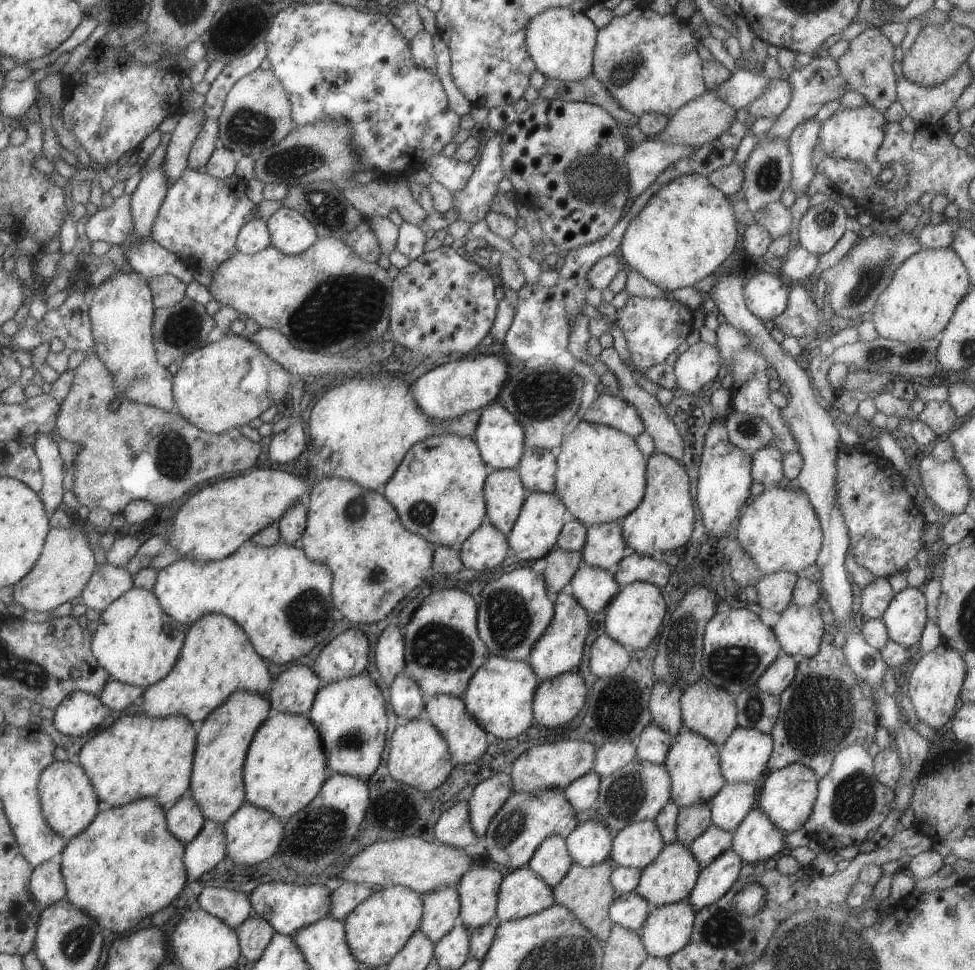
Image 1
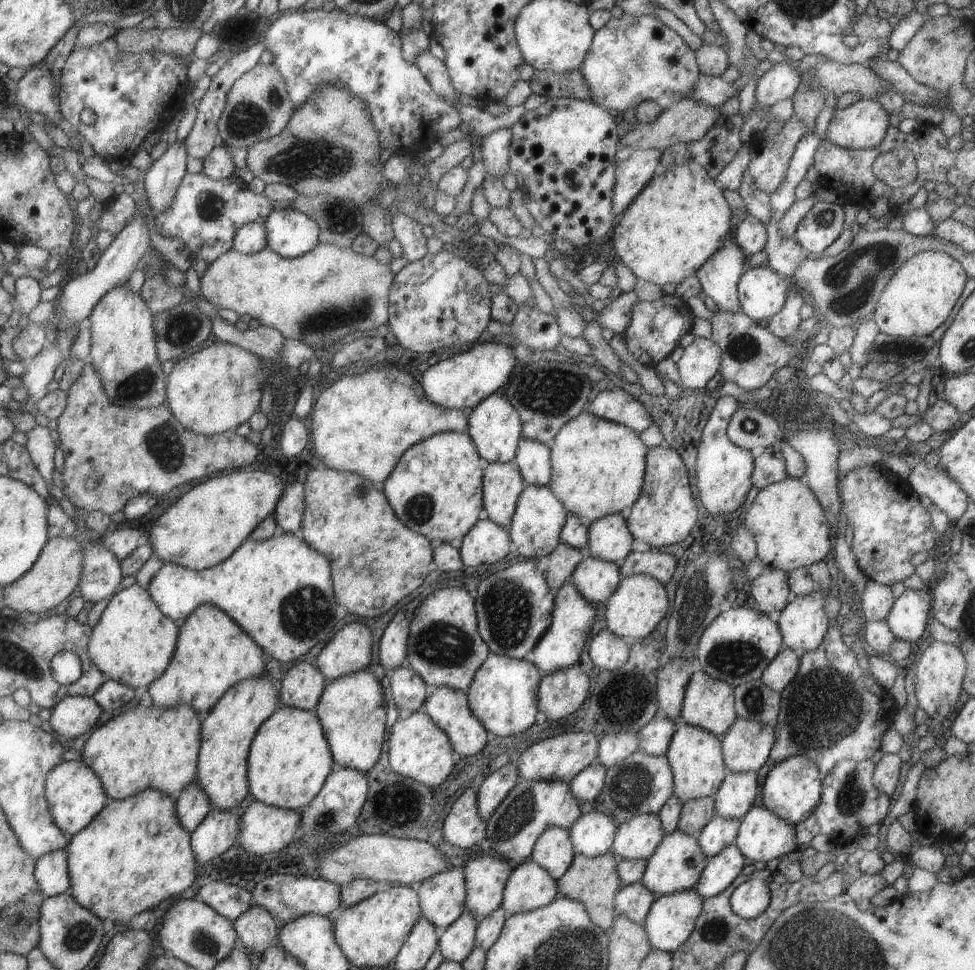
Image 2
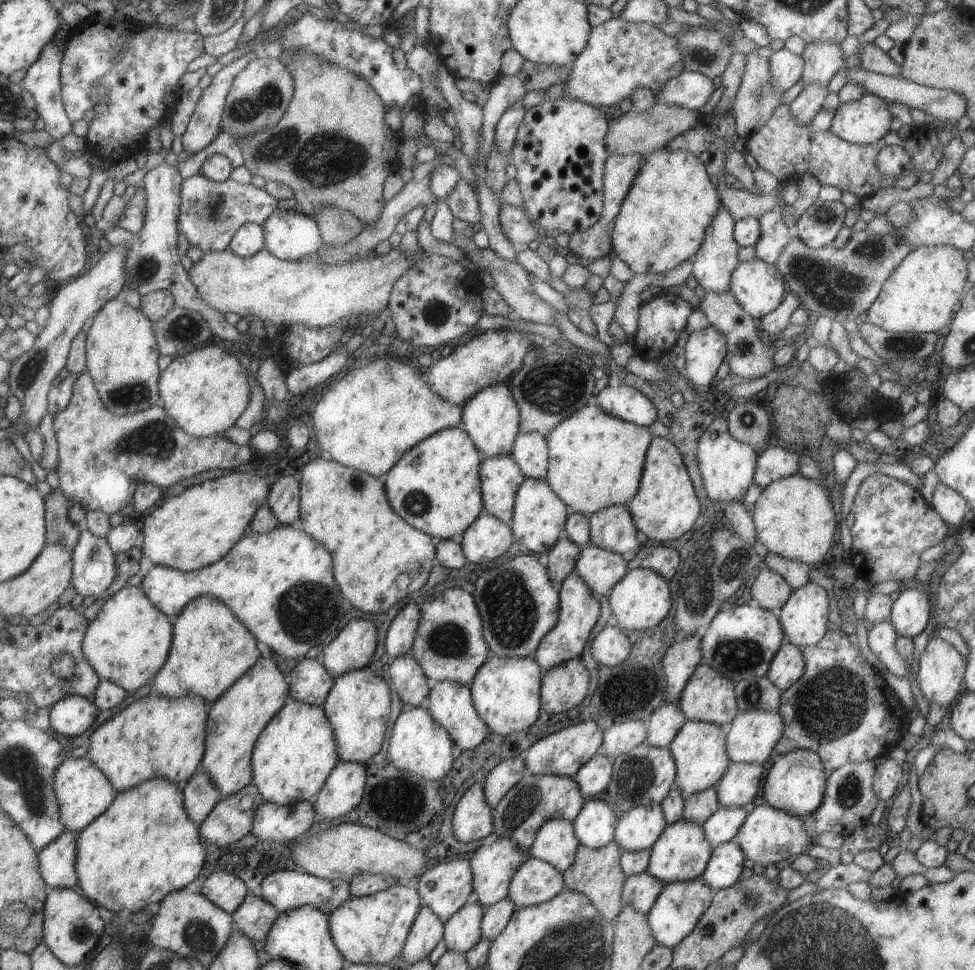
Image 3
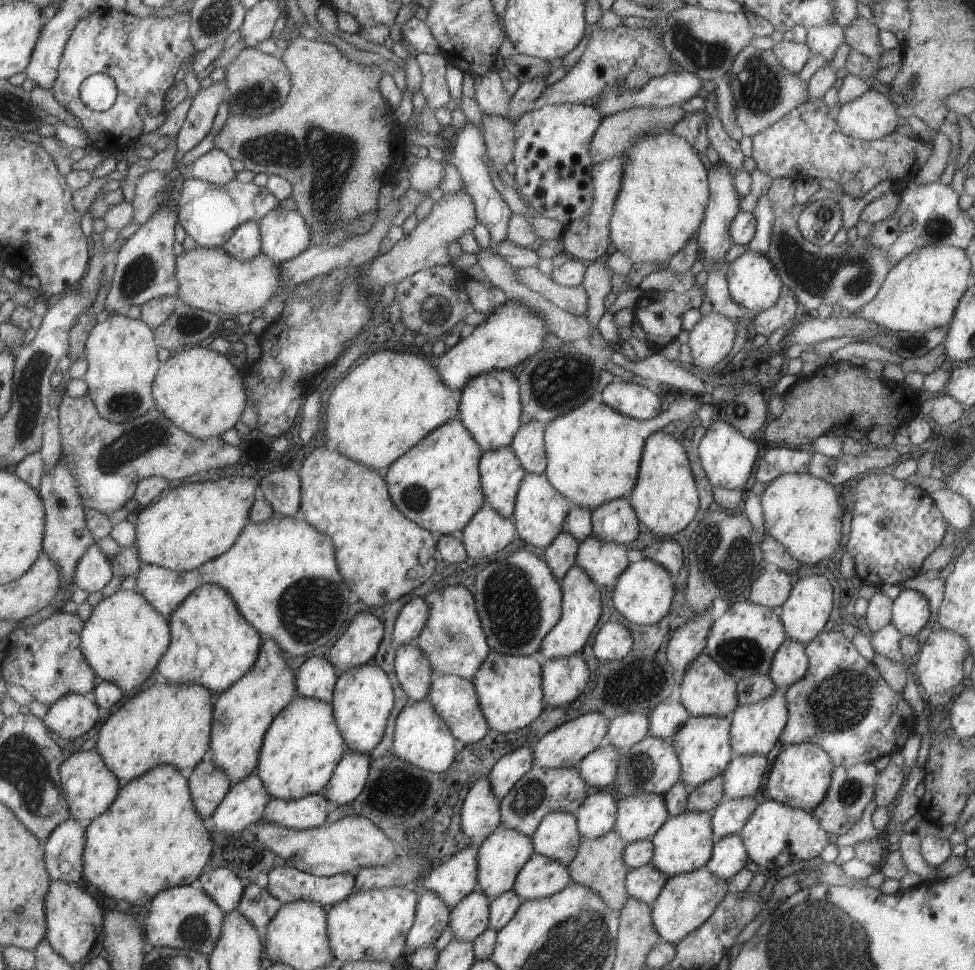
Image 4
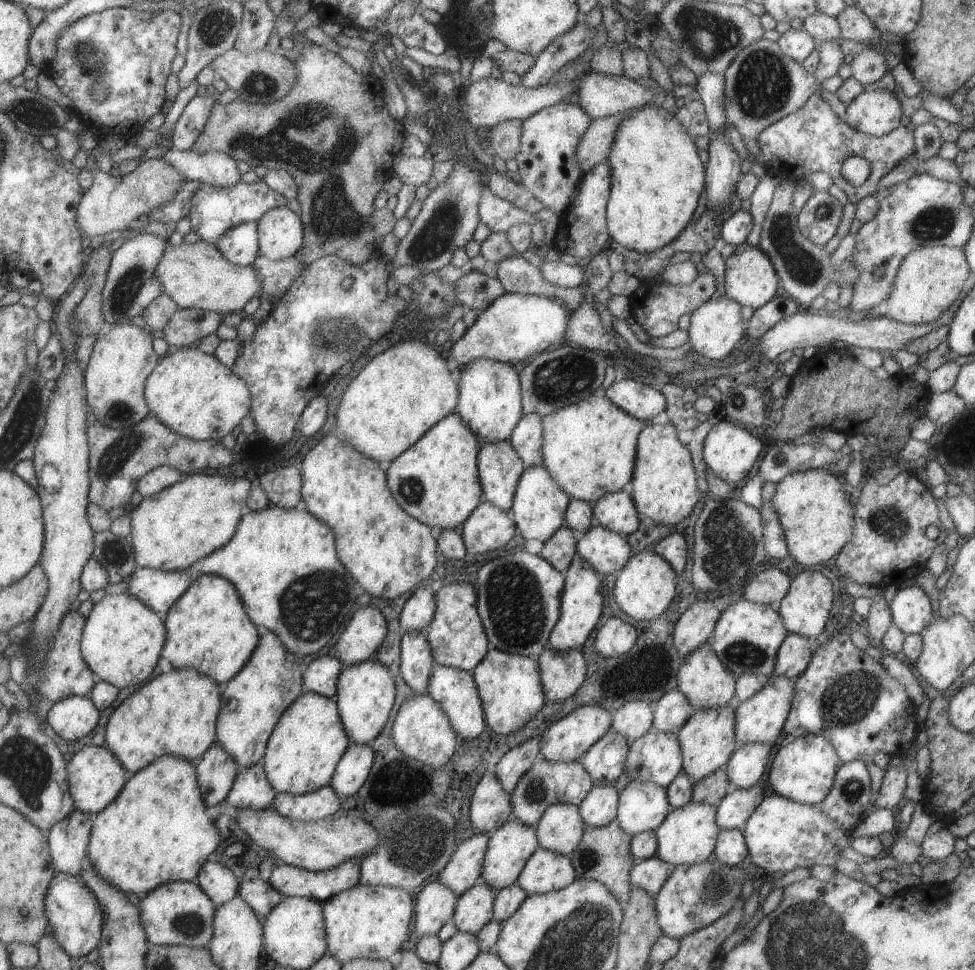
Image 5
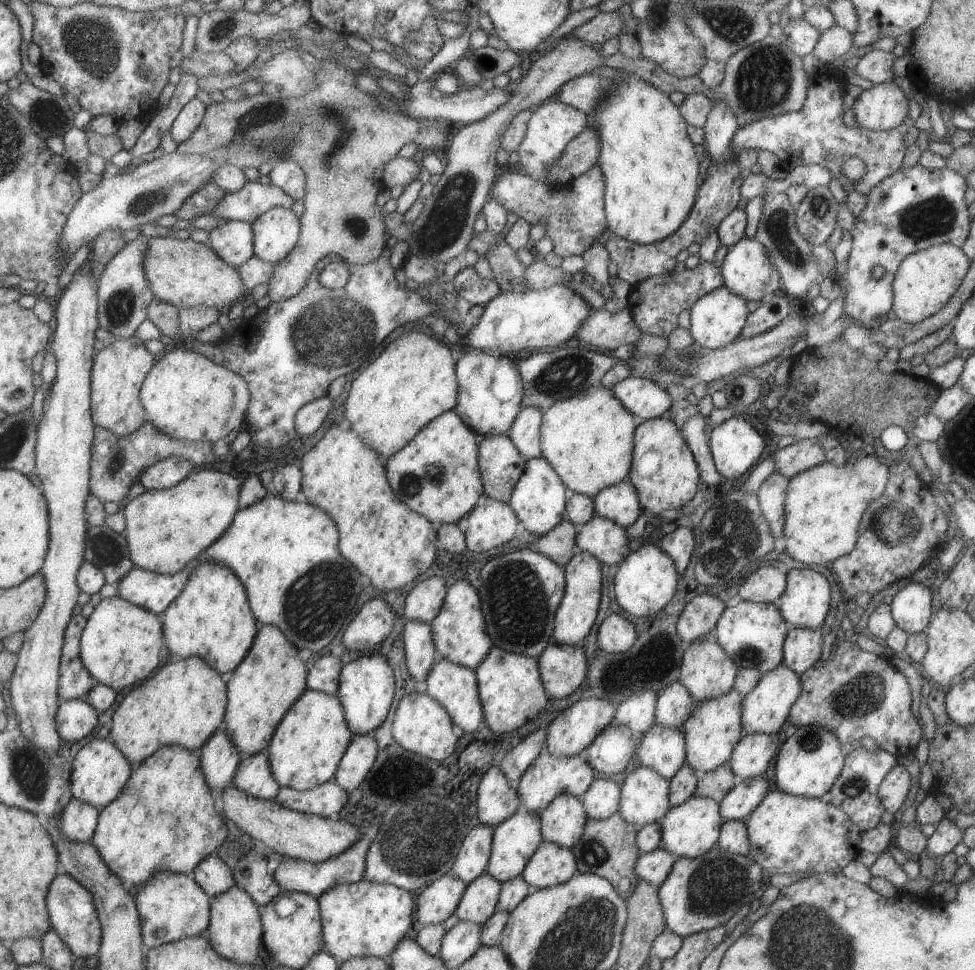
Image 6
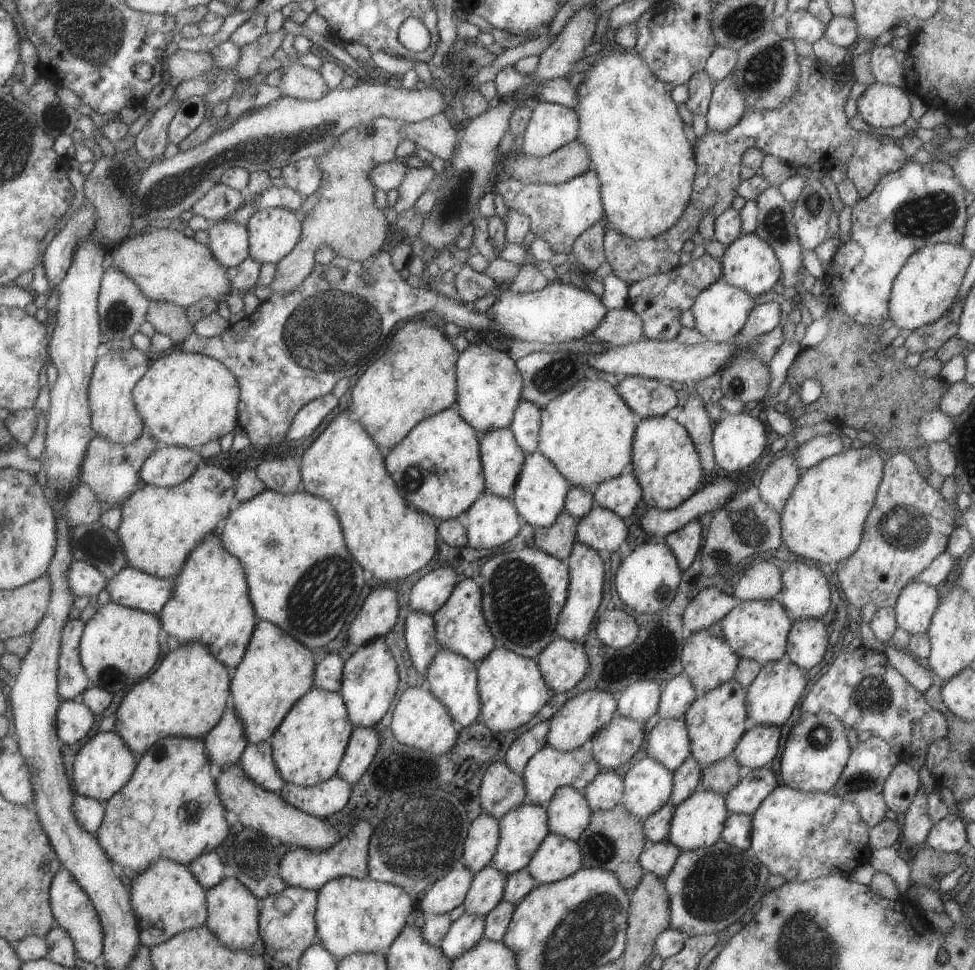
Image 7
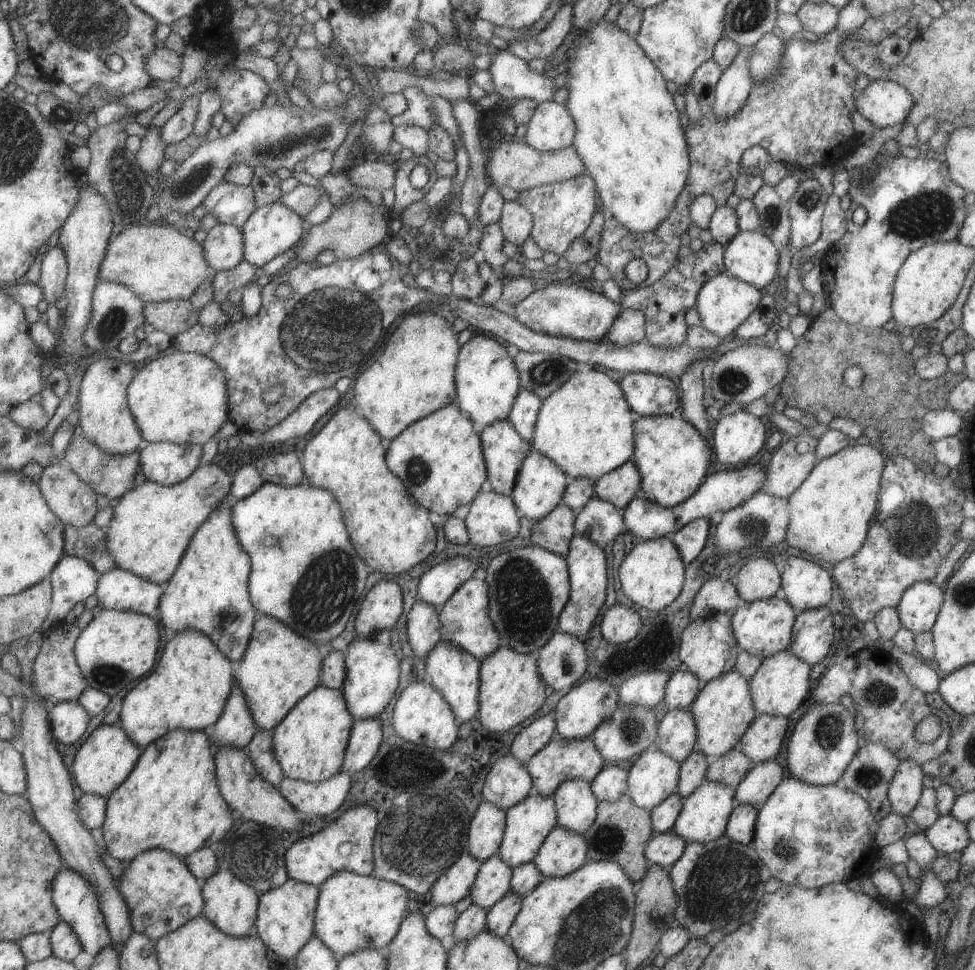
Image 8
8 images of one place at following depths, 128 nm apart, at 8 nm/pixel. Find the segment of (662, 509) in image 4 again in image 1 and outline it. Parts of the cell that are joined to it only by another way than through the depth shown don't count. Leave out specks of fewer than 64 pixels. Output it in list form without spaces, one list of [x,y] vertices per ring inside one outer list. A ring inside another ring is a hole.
[[[653,452],[646,458],[645,492],[641,502],[619,520],[625,544],[636,554],[656,557],[683,546],[693,528],[693,502],[687,472],[680,461]]]

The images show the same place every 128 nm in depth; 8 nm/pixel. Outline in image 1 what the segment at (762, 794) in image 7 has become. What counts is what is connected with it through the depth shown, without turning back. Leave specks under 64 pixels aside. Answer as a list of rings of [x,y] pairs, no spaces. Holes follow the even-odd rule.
[[[710,824],[703,834],[699,834],[688,845],[689,852],[697,860],[699,868],[707,866],[717,856],[724,852],[731,851],[733,832],[727,832],[723,828],[717,828],[715,824]]]

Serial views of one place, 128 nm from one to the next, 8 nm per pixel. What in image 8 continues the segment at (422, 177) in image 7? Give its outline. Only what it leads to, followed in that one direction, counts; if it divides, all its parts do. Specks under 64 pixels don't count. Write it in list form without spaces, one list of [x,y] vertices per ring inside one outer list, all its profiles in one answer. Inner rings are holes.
[[[425,155],[413,156],[411,159],[402,161],[401,164],[399,164],[399,168],[395,171],[395,182],[392,186],[394,190],[394,203],[390,208],[391,215],[399,218],[400,212],[404,208],[424,198],[435,180],[437,180],[435,165],[431,163]],[[417,164],[425,166],[428,172],[428,181],[419,189],[413,187],[409,182],[409,172],[411,172]]]

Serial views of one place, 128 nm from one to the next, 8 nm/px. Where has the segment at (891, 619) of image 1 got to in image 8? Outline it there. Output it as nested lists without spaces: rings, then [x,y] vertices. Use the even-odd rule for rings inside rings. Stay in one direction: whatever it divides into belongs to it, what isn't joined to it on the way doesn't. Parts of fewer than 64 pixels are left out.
[[[931,581],[912,584],[903,591],[896,606],[901,626],[912,633],[929,631],[937,620],[942,602],[942,586]]]

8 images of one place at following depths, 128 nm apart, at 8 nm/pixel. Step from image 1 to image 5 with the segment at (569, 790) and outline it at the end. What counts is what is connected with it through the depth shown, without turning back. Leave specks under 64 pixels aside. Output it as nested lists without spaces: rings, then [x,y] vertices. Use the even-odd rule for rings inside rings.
[[[609,727],[578,761],[595,784],[611,784],[624,772],[629,742]]]

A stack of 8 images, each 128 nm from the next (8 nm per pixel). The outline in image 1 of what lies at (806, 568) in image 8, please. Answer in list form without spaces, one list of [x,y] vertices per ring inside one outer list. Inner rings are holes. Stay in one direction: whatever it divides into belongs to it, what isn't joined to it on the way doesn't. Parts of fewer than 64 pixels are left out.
[[[793,602],[780,613],[772,628],[781,652],[796,659],[811,658],[819,650],[821,637],[827,629],[817,604],[797,606]]]

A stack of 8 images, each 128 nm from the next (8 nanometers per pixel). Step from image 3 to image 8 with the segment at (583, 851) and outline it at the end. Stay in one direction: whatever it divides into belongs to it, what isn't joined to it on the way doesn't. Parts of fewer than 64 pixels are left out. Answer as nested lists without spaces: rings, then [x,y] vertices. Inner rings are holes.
[[[626,793],[615,802],[598,801],[595,821],[584,832],[585,842],[587,842],[586,860],[615,862],[619,864],[619,868],[623,868],[627,878],[636,885],[648,869],[649,864],[644,857],[644,848],[653,834],[650,810],[635,806]]]

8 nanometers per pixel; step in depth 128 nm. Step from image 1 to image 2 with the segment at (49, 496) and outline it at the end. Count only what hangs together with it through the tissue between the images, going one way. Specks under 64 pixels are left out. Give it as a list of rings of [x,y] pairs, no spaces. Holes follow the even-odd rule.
[[[40,422],[36,423],[31,430],[25,432],[27,437],[25,446],[31,457],[31,462],[43,477],[48,489],[52,484],[51,480],[53,480],[53,452],[56,448],[49,431],[45,423]]]

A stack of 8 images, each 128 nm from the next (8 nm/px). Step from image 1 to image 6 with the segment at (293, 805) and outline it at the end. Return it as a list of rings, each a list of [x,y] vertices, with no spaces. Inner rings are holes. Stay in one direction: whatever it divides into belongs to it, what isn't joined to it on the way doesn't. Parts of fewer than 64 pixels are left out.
[[[306,688],[279,721],[265,750],[276,784],[305,791],[332,780],[352,735],[338,696]]]

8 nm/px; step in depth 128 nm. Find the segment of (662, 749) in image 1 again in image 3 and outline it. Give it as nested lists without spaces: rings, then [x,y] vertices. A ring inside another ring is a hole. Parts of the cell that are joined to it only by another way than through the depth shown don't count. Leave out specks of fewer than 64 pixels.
[[[665,701],[650,714],[644,742],[649,746],[668,746],[685,721],[678,704]]]

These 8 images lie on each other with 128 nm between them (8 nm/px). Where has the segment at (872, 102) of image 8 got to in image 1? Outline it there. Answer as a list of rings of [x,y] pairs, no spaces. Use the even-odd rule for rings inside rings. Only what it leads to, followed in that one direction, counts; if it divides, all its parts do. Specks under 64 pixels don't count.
[[[867,102],[855,109],[840,107],[829,118],[820,123],[818,144],[825,156],[843,158],[843,160],[861,160],[863,164],[867,165],[874,179],[881,172],[881,166],[875,166],[877,164],[875,152],[883,140],[885,123],[882,111],[873,108]]]

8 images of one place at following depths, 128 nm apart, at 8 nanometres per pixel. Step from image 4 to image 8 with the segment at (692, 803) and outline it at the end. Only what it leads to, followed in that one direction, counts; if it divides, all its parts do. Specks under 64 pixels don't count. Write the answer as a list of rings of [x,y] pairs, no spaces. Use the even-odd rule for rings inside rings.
[[[738,747],[731,748],[725,754],[709,759],[705,779],[721,782],[734,791],[739,781],[747,774],[750,762]]]

